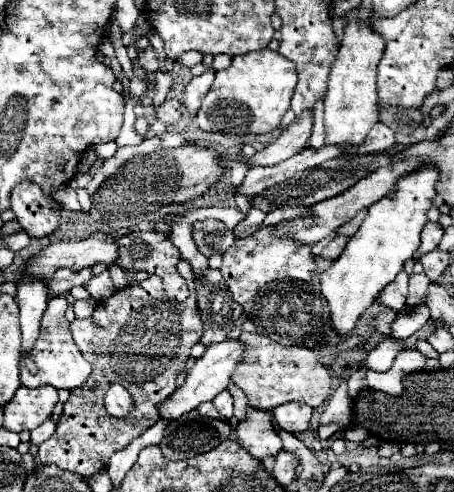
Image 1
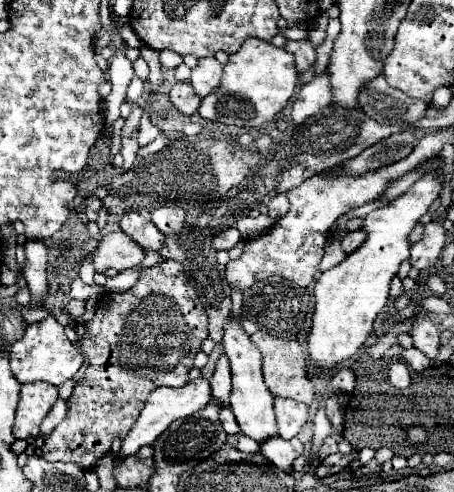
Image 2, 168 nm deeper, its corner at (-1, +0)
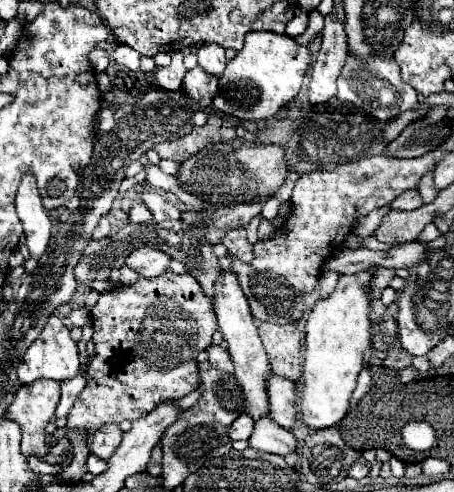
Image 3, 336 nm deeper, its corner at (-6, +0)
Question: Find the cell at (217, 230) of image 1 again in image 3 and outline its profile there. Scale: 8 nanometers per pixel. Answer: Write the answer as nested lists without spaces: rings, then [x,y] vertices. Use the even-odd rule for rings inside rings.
[[[237,238],[235,242],[229,242],[229,254],[243,260],[243,262],[251,262],[251,250],[249,244],[243,238]]]

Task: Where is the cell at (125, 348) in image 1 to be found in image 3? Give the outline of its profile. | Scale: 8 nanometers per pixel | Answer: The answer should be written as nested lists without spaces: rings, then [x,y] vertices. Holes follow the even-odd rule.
[[[163,272],[157,278],[139,278],[131,286],[113,288],[101,294],[91,310],[95,354],[87,366],[87,386],[79,394],[67,416],[67,428],[81,430],[91,438],[107,422],[139,420],[149,414],[163,398],[183,398],[199,384],[197,354],[211,346],[211,336],[217,330],[213,304],[203,294],[191,274]]]

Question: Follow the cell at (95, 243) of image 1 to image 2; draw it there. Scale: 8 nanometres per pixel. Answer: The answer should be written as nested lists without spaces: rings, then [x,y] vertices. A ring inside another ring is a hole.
[[[114,232],[100,240],[98,250],[92,254],[92,264],[98,272],[106,272],[108,268],[124,272],[128,268],[140,268],[144,256],[146,250],[142,250],[142,246],[138,246],[124,232]]]

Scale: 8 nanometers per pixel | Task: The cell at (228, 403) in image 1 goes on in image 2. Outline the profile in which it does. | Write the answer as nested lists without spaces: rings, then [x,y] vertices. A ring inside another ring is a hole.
[[[220,354],[214,374],[210,378],[210,388],[212,388],[212,396],[222,402],[224,406],[228,406],[228,398],[230,398],[230,366],[228,366],[228,358],[226,354]]]

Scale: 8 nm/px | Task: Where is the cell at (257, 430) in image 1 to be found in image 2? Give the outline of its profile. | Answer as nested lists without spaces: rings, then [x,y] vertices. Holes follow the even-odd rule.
[[[230,314],[228,322],[224,324],[224,338],[222,348],[230,360],[230,372],[232,372],[232,394],[230,394],[230,410],[234,412],[242,434],[254,438],[256,442],[262,442],[278,432],[276,418],[272,410],[274,396],[270,394],[268,386],[262,378],[262,356],[258,354],[258,348],[252,344],[250,336],[242,328],[242,320],[234,318]]]

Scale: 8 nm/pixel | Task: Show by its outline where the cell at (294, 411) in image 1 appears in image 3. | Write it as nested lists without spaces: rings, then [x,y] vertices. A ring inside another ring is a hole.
[[[271,374],[267,380],[269,384],[269,418],[275,420],[279,426],[291,430],[297,424],[297,392],[295,384],[287,378],[279,378]]]

